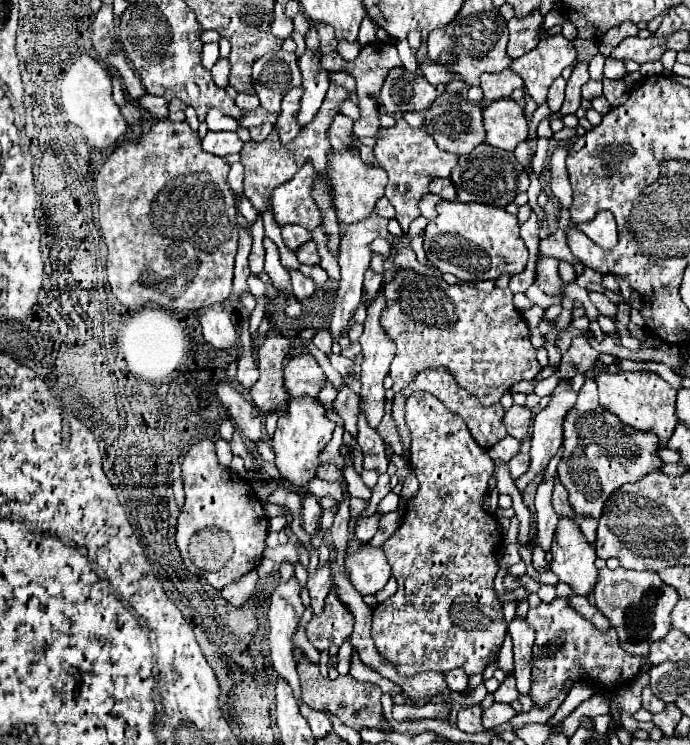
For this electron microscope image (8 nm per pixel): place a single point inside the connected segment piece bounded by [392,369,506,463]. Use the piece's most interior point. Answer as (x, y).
(485, 423)

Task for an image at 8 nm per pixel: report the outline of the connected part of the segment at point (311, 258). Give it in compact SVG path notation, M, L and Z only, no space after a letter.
M312 239L306 241L306 245L296 251L296 257L298 257L300 263L318 263L318 261L320 261L318 251L316 251L316 245L314 245Z

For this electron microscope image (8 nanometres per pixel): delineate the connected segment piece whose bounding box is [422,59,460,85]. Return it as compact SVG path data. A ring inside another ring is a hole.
M422 59L422 71L424 71L424 77L430 81L430 83L450 83L452 79L460 79L458 73L452 73L448 71L444 65L436 65L436 63L428 63L426 59Z

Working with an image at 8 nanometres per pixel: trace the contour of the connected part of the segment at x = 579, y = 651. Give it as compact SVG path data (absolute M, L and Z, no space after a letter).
M566 597L530 609L526 623L536 631L536 641L532 647L532 685L528 695L534 707L540 709L556 699L566 689L568 681L572 681L572 685L590 685L594 695L612 693L622 685L634 681L640 675L644 661L648 659L648 655L628 655L622 649L614 627L608 627L606 631L596 629L590 621L568 607Z

